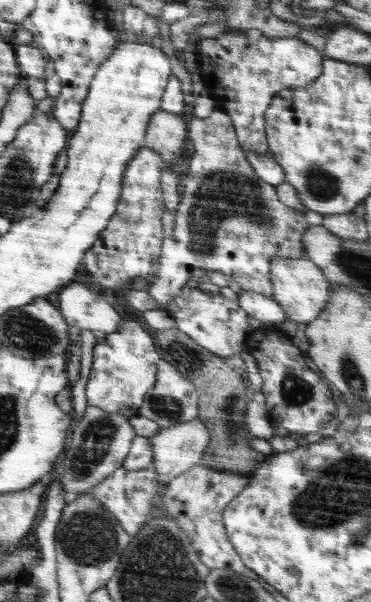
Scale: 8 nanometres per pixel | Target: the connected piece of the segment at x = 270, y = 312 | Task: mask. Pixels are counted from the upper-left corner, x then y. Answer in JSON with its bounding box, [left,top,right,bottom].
[237,289,288,327]

